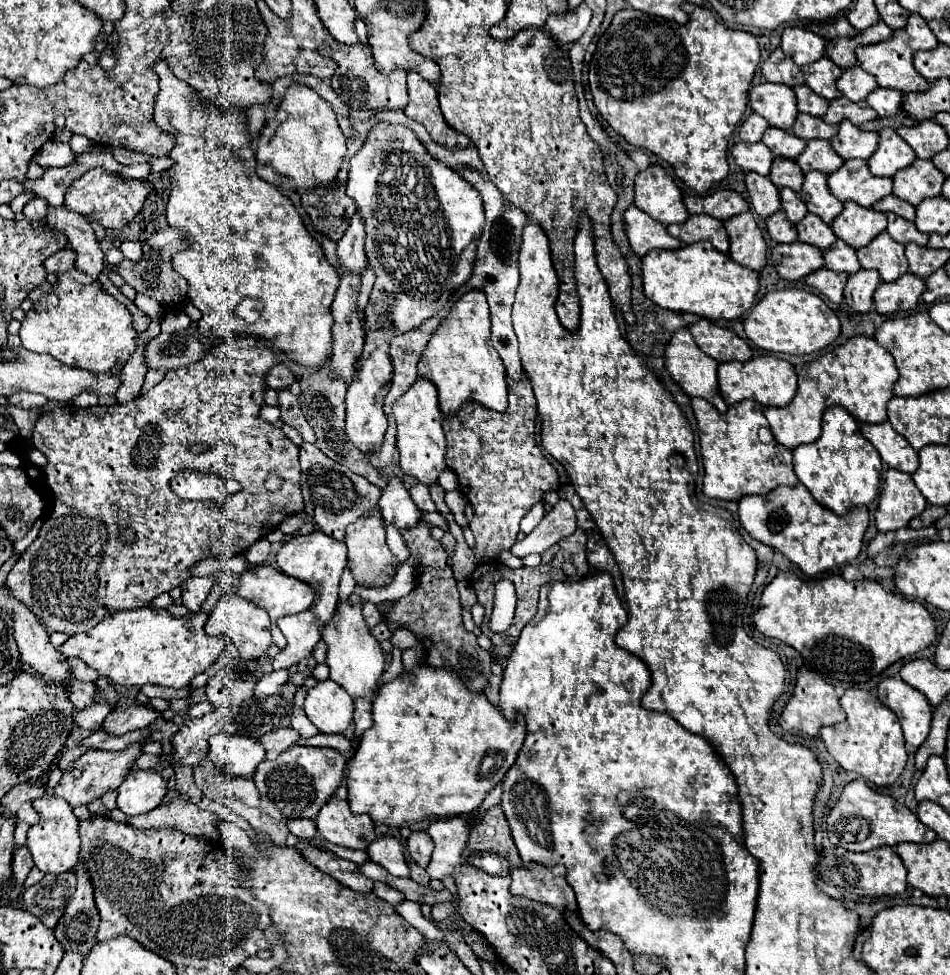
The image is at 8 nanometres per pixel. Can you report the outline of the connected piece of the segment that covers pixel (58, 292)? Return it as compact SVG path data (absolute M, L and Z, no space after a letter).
M79 269L59 275L51 293L45 293L31 311L25 313L19 337L23 347L37 353L49 353L65 365L89 371L111 371L119 363L127 363L137 349L139 331L133 325L129 309L109 295L97 279Z

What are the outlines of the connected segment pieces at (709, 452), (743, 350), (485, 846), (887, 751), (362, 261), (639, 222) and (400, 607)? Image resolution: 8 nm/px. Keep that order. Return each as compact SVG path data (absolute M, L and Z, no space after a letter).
M701 397L691 399L691 405L699 427L699 445L705 467L703 493L707 497L739 501L743 495L765 495L779 485L795 487L799 483L793 471L793 451L779 445L775 439L769 443L759 439L759 429L769 427L763 405L757 401L741 401L739 405L729 407L725 415Z
M699 319L689 327L699 349L717 361L747 361L751 359L751 347L733 331L723 329L707 319Z
M495 805L491 807L483 821L477 825L477 829L471 831L469 835L469 843L463 851L463 857L467 857L469 853L475 853L475 851L493 851L493 853L499 853L503 855L511 865L515 867L521 867L521 857L517 853L517 847L513 843L513 837L511 837L511 829L509 829L509 823L505 819L505 813L501 809L501 805Z
M847 689L841 697L841 707L847 713L845 723L821 729L821 739L825 741L829 755L843 769L865 775L865 779L877 787L893 785L907 763L905 739L897 715L865 689Z
M355 211L347 233L337 243L337 257L343 271L361 273L365 269L367 257L363 251L363 243L365 243L365 221L359 215L359 211Z
M631 205L623 217L625 221L625 233L629 237L631 249L643 257L653 249L679 249L681 241L671 237L667 229L659 223L647 217L641 209Z
M419 521L411 529L401 531L403 541L409 549L409 555L415 557L415 571L417 571L417 583L415 589L395 601L389 609L385 609L383 617L387 621L397 623L399 627L405 627L415 633L419 641L425 637L433 641L433 647L429 649L427 663L433 667L445 667L453 673L459 673L459 677L467 683L471 691L483 691L489 677L491 667L491 655L483 651L477 645L477 637L469 631L465 631L461 621L461 603L459 603L459 589L457 579L453 577L451 569L451 555L443 549L439 541L433 539L431 527L425 521Z

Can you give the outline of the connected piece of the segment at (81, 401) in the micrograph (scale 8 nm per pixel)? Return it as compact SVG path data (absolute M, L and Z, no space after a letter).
M80 393L73 398L72 403L75 407L93 407L98 405L98 397L93 393Z

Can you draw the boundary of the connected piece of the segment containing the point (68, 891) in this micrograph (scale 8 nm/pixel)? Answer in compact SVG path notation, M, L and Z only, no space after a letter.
M69 871L69 873L59 873L59 875L53 875L53 873L47 873L39 883L27 887L23 891L23 909L29 911L31 915L39 917L47 927L55 927L55 923L59 921L59 917L63 915L65 907L69 905L73 893L75 893L75 883L77 883L77 877L75 877L75 871Z

